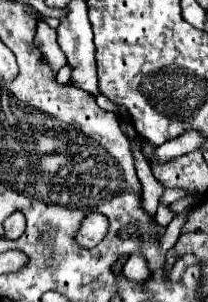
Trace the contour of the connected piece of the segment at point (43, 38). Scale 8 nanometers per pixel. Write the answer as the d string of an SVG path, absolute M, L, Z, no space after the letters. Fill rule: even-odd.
M38 22L34 42L36 42L36 48L42 52L42 56L52 64L54 72L58 72L66 64L66 56L56 42L56 30L52 30L46 22Z

